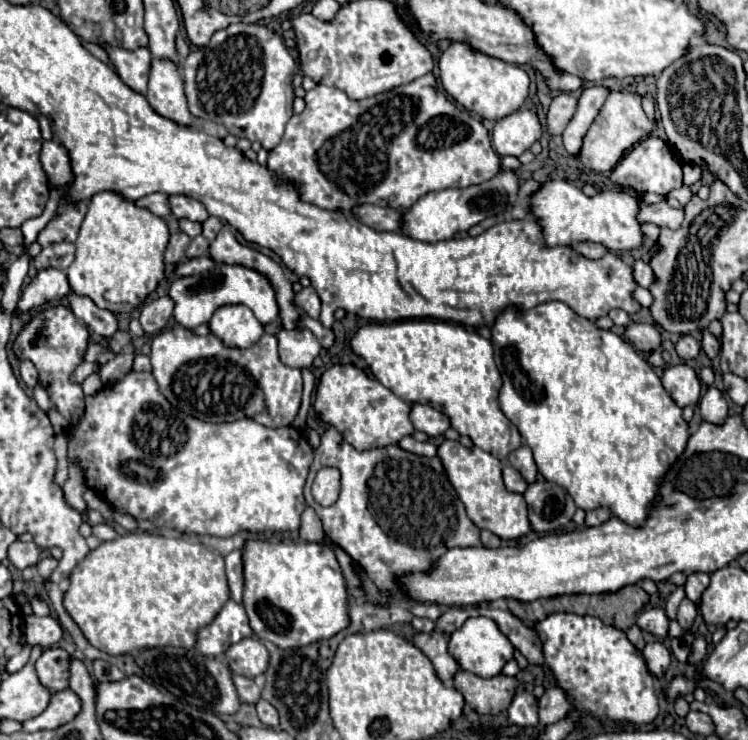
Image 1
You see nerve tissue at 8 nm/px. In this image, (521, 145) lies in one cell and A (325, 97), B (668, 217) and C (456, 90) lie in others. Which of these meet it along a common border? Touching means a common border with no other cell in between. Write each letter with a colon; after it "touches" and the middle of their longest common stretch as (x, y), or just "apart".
A: touches (493, 147)
B: apart
C: touches (511, 113)

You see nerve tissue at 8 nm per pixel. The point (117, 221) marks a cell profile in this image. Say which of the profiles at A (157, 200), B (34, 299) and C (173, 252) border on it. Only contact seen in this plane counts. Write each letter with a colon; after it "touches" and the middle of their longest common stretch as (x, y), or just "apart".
A: touches (149, 209)
B: touches (68, 281)
C: touches (165, 249)

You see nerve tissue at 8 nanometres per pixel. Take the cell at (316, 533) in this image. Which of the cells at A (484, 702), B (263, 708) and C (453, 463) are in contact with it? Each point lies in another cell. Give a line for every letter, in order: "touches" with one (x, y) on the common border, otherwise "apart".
A: apart
B: apart
C: apart

